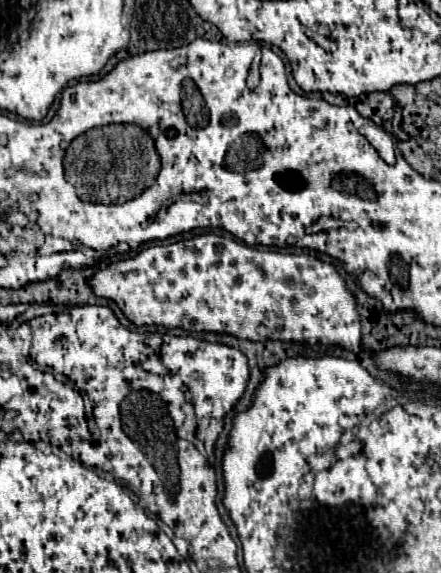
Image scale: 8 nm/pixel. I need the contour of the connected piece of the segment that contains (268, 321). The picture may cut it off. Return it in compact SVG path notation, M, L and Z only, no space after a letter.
M206 233L206 235L196 235L192 239L184 239L184 241L176 241L172 245L158 245L158 247L150 247L140 251L136 257L132 259L120 259L110 263L108 267L96 271L90 279L88 285L92 289L92 293L96 297L102 299L110 299L114 301L122 313L136 325L160 325L160 327L168 327L168 329L182 329L186 333L218 333L218 335L234 335L240 339L252 339L256 341L256 329L258 325L264 325L270 331L272 339L282 339L282 341L306 341L306 343L334 343L334 345L342 345L344 349L350 351L358 351L360 349L360 315L356 311L356 297L350 293L350 289L346 287L346 281L342 279L342 275L338 273L338 269L332 263L324 263L312 255L284 255L284 253L270 253L270 251L258 251L252 249L244 243L238 243L236 239L230 237L222 237L216 233Z

